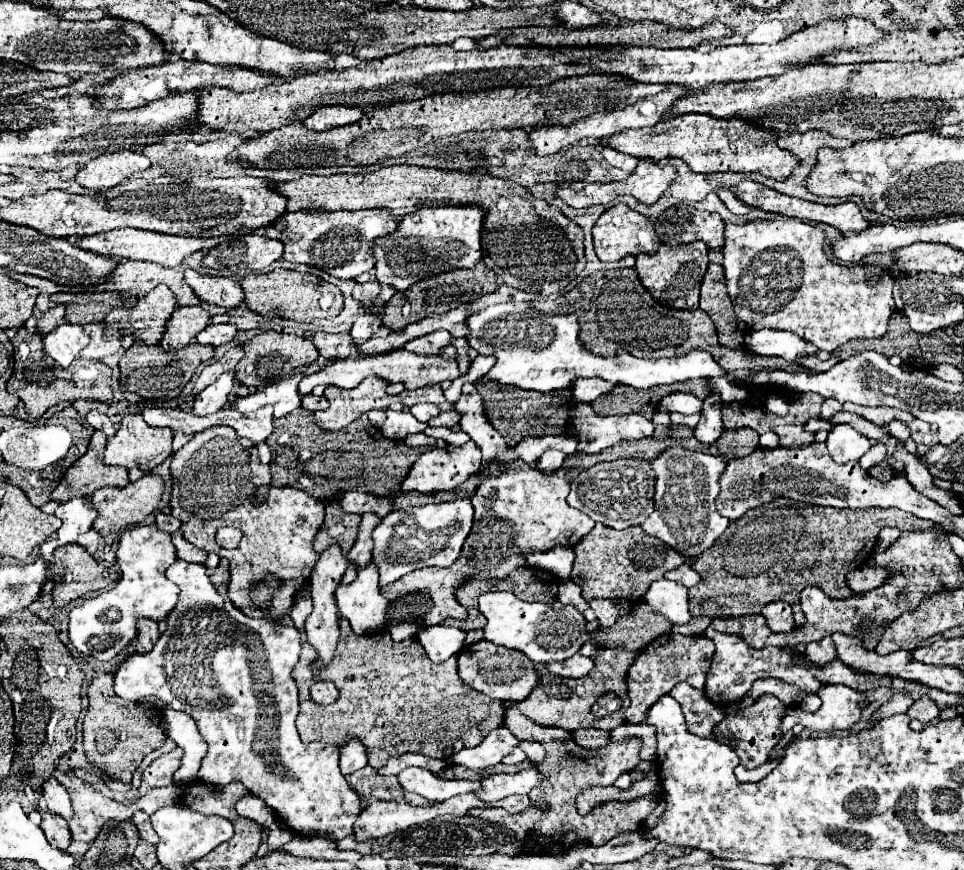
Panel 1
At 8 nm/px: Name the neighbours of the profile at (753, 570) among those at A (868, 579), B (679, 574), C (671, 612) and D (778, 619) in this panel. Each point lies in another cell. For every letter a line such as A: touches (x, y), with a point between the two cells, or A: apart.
A: touches (845, 577)
B: touches (699, 575)
C: touches (688, 604)
D: touches (787, 603)

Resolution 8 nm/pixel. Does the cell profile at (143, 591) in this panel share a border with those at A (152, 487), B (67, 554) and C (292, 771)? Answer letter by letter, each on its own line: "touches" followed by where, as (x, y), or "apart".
A: touches (127, 527)
B: touches (109, 587)
C: touches (175, 585)

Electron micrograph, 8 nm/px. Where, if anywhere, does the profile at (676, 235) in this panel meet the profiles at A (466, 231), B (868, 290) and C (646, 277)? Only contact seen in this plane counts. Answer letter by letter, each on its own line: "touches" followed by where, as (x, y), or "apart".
A: apart
B: touches (724, 235)
C: touches (686, 243)

